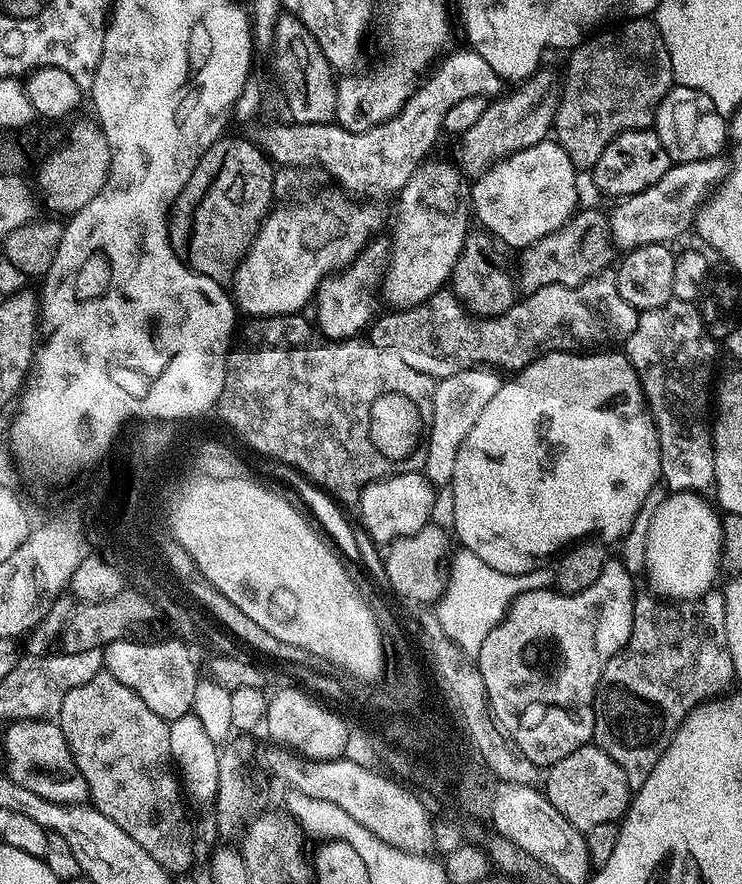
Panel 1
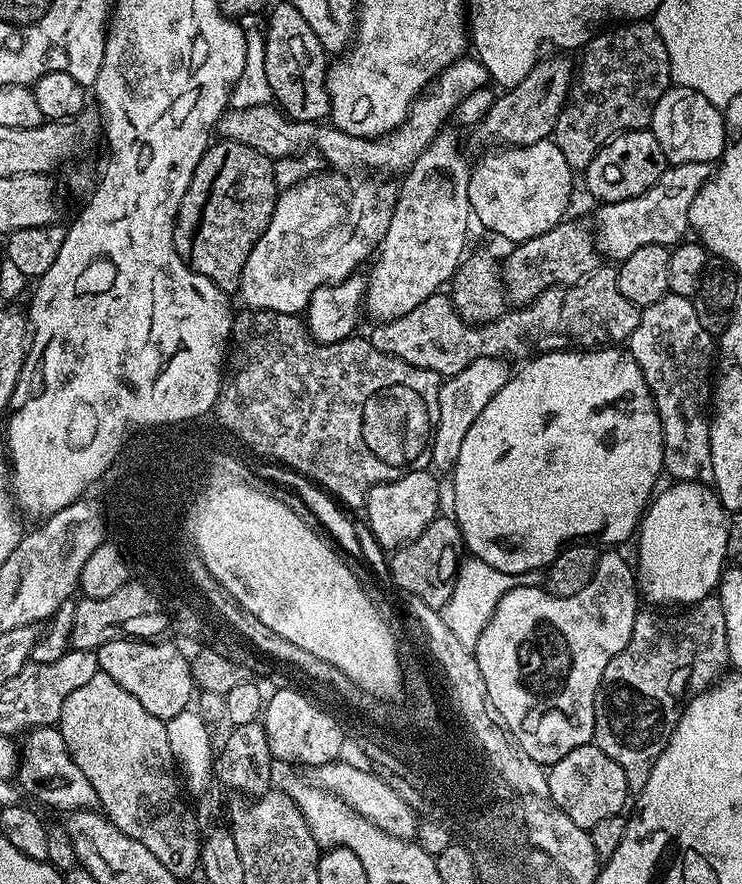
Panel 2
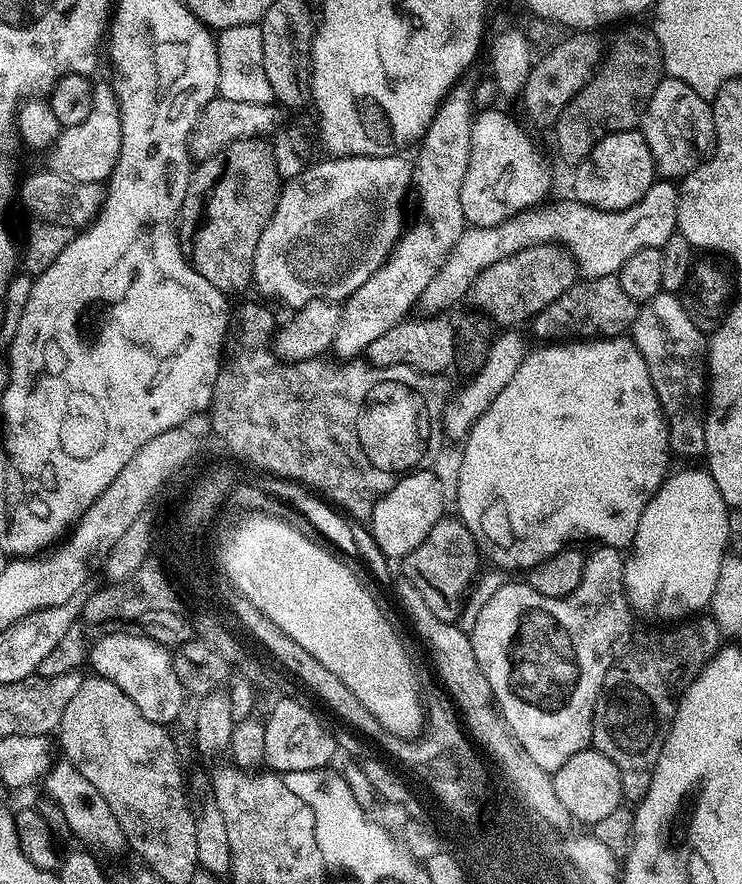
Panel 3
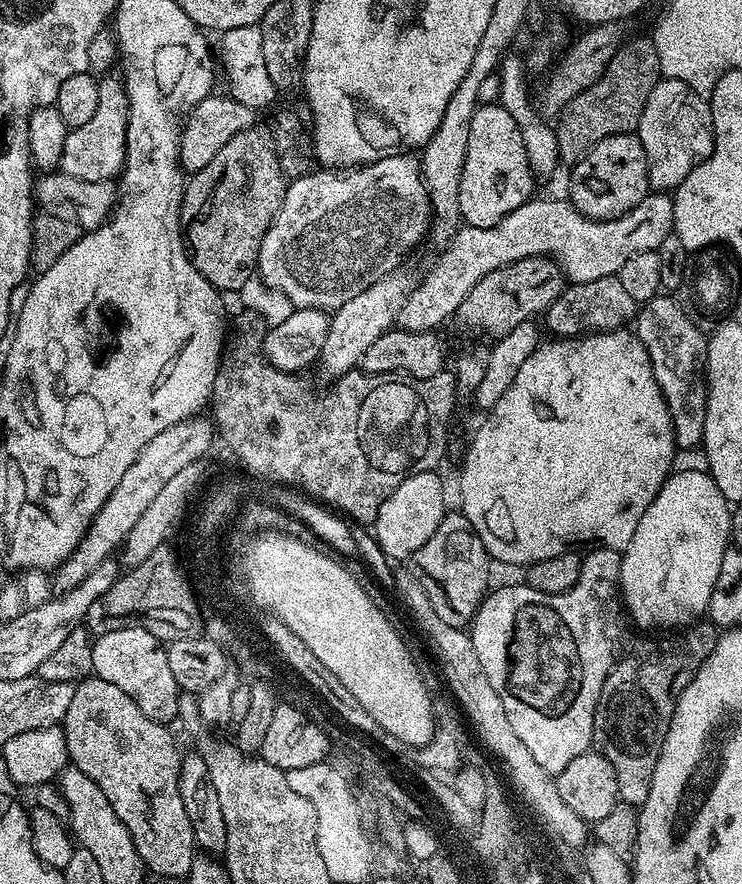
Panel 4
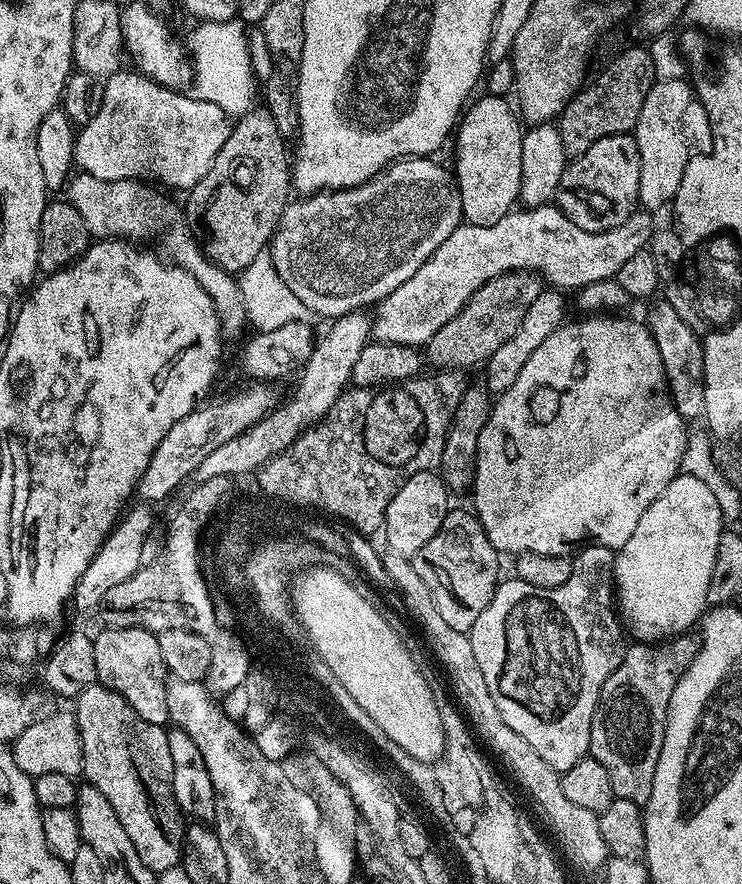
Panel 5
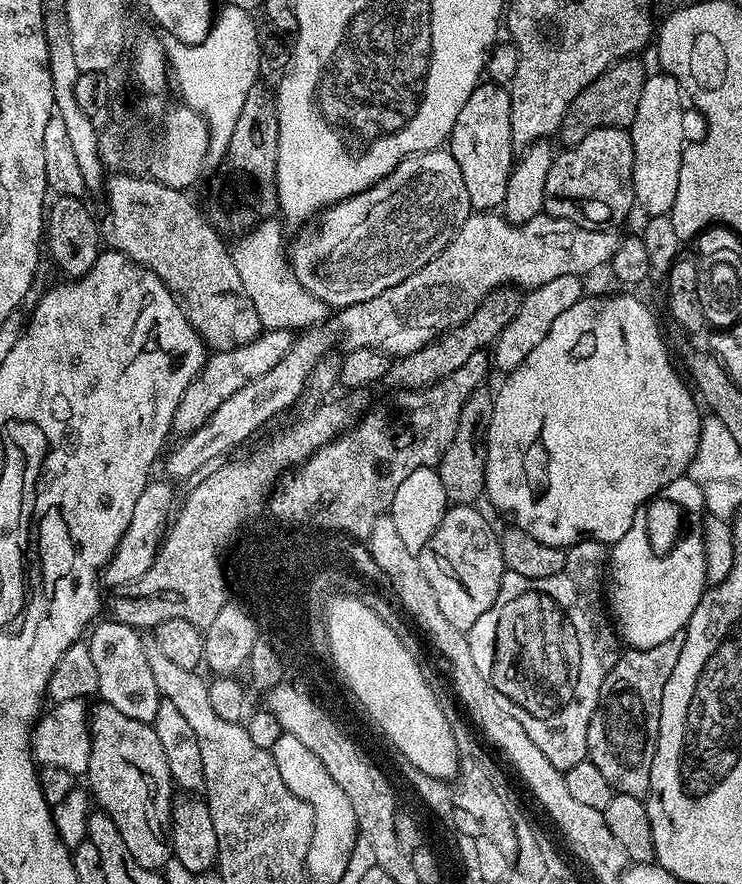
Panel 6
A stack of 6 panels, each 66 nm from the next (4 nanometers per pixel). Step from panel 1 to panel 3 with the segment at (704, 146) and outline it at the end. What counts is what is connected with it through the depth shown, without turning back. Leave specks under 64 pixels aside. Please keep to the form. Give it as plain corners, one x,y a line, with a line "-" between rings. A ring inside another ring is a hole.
665,78
660,81
658,90
654,90
644,111
642,131
654,154
656,171
661,177
683,178
696,169
697,164
701,163
702,156
696,153
696,148
692,145
687,130
680,125
680,112
700,112
703,108
705,111
705,97
690,90
690,86
686,86
686,82

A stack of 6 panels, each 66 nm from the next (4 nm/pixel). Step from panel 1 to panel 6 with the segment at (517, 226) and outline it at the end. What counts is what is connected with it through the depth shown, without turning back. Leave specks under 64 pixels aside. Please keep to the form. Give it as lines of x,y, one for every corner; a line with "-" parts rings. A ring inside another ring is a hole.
491,82
476,85
470,98
466,98
466,106
458,110
458,118
447,138
446,148
452,153
454,162
458,162
458,170
462,170
473,209
480,214
499,209
506,198
506,188
514,167
510,94
505,85

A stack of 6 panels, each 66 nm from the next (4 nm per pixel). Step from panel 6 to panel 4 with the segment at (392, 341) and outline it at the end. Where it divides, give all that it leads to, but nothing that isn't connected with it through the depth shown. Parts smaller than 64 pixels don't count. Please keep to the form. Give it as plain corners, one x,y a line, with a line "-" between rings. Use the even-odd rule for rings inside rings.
656,190
638,202
634,210
622,214
617,220
591,220
588,216
577,210
567,199
564,200
539,200
533,198
526,201
518,210
514,210
502,222
498,222
489,228
461,227
451,240
447,241
444,253
436,260
436,265
425,274
412,289
411,294
400,311
399,327
408,328
411,332
429,332
439,329
443,320
451,321
456,314
456,308
462,306
462,298
478,286
478,282
486,274
498,270
515,260
521,260
527,256
551,256
559,264
565,277
573,284
582,282
594,282
594,278
606,278
615,276
626,262
626,258
634,258
639,252
655,252
665,238
673,235
672,209
673,197
663,191

